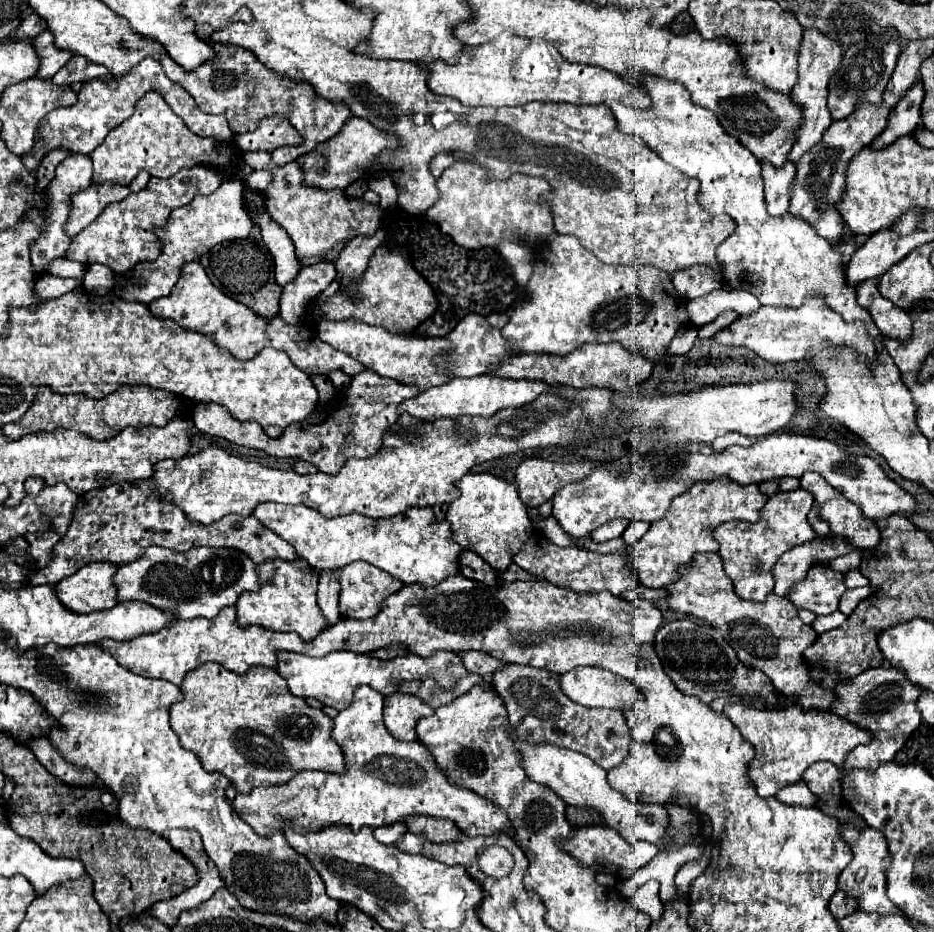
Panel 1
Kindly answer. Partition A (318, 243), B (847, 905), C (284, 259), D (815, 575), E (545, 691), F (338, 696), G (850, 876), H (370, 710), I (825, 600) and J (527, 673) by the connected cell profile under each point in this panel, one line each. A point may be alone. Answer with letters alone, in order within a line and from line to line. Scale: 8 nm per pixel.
A
B
C
D I
E J
F
G
H

